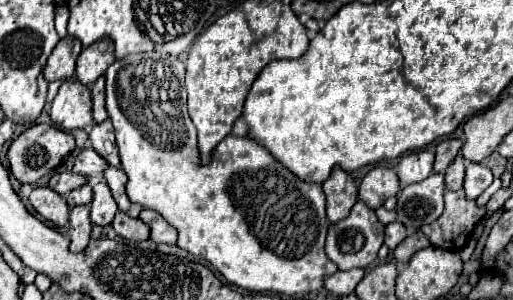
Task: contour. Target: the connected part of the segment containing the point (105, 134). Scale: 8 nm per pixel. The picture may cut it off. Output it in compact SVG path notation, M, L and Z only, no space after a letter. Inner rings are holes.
M105 120L101 124L95 124L95 128L89 134L89 140L93 144L93 150L103 156L103 160L113 166L119 168L119 154L115 148L115 134L113 134L113 126L111 120Z

